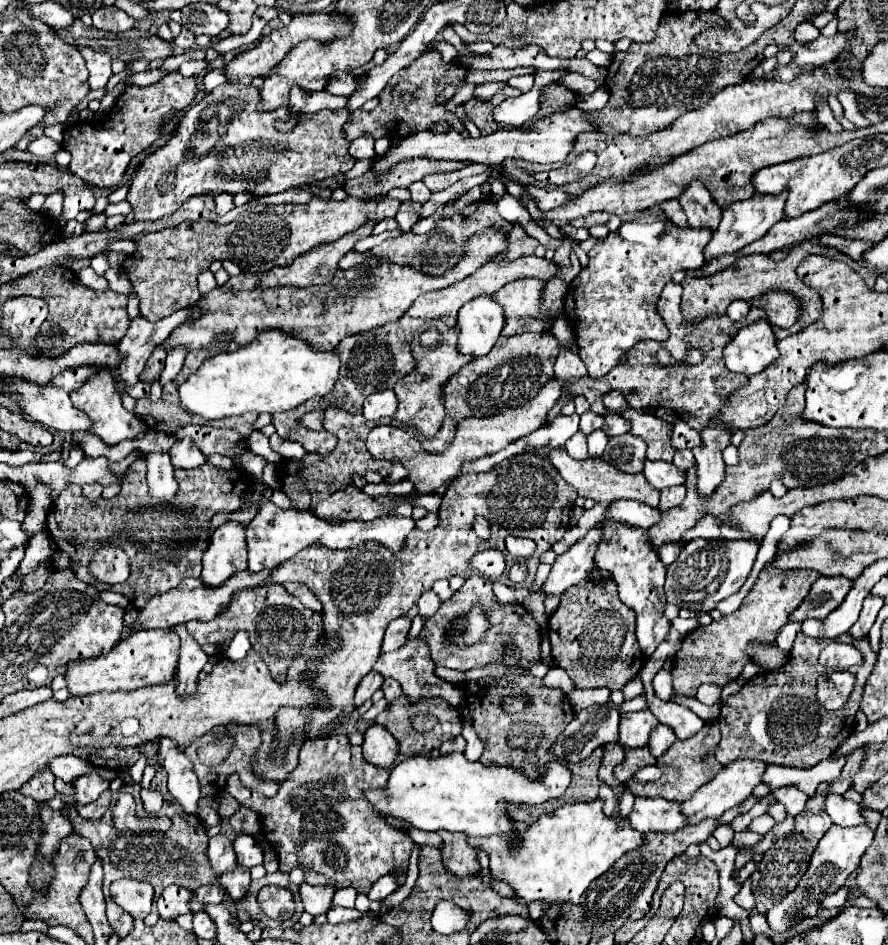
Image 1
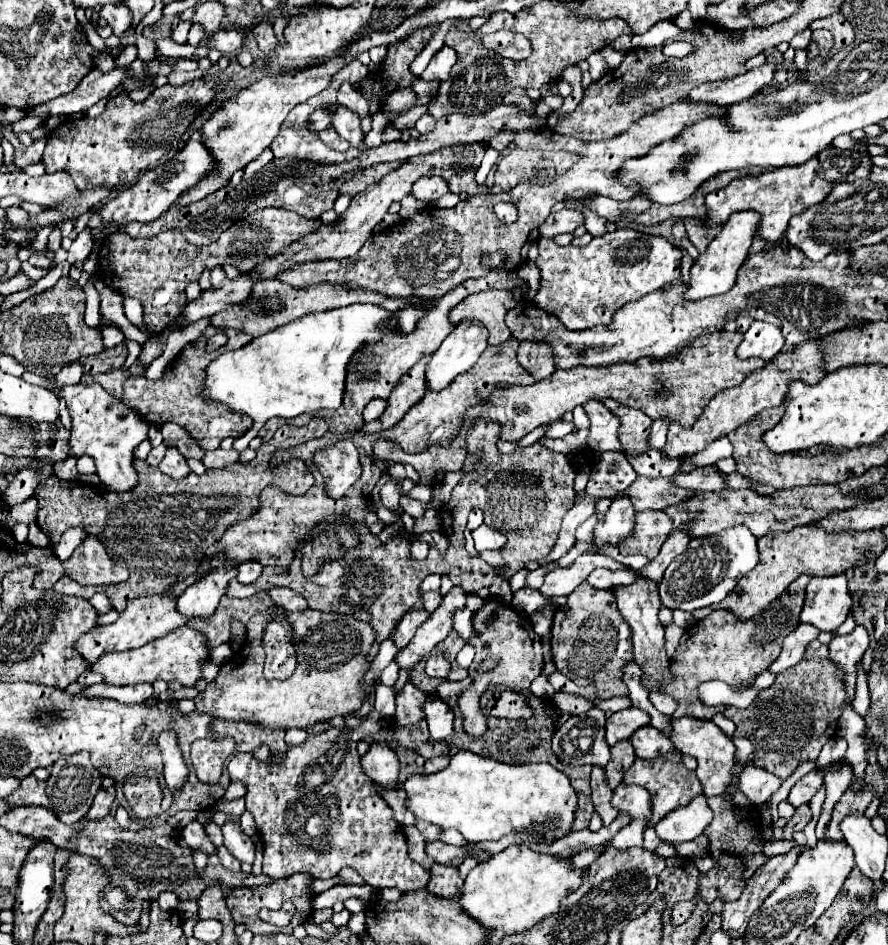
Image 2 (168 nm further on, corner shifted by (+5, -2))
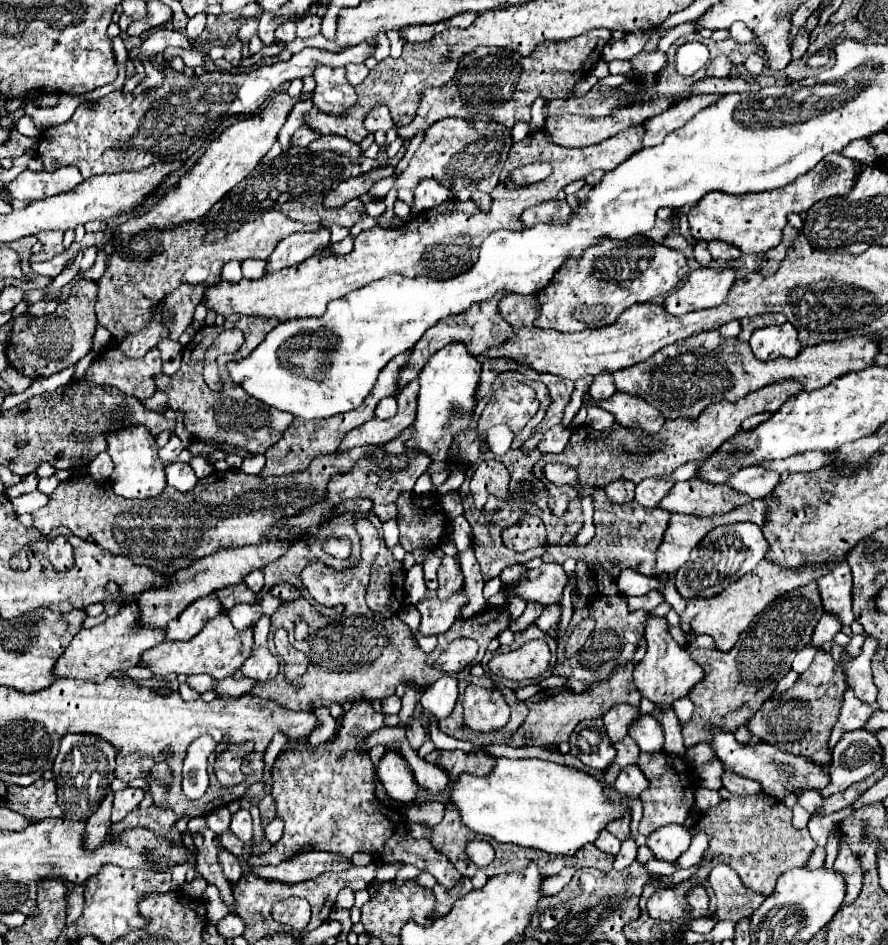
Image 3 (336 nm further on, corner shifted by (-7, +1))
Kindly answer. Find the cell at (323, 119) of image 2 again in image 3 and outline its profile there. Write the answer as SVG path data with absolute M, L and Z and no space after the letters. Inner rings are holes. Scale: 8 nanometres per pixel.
M302 124L294 136L292 136L292 146L308 146L312 140L320 138L320 132L316 132L314 128L310 128L308 124Z

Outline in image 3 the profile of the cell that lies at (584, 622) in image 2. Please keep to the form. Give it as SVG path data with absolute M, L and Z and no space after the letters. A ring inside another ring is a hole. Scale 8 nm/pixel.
M592 596L588 602L588 608L590 608L590 618L596 620L596 628L592 630L590 638L586 640L586 644L580 648L580 652L574 658L570 658L570 660L558 658L556 666L552 668L554 674L566 676L570 680L572 692L578 692L578 694L590 690L592 684L606 682L618 666L632 660L634 652L638 650L638 646L644 638L646 612L642 612L642 610L632 612L628 608L628 602L624 596L610 598L608 602L604 602L600 596Z

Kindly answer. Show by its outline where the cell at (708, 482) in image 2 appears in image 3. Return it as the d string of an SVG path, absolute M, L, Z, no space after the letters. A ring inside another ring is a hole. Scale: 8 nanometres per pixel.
M748 466L748 468L740 468L736 474L732 474L726 480L726 484L732 490L748 494L750 498L764 498L770 494L770 490L774 490L774 486L778 484L778 478L780 478L780 474L776 474L776 472Z

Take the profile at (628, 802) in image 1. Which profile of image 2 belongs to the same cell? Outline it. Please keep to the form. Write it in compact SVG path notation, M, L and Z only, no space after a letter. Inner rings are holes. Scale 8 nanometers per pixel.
M592 849L586 853L576 853L570 857L570 869L586 869L596 857L598 857L598 853Z

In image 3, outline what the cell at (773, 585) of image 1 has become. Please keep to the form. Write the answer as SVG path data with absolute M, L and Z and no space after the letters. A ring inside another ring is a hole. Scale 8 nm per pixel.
M812 582L804 588L778 596L770 606L766 606L758 620L754 620L748 630L742 632L742 642L736 642L734 650L722 652L706 634L694 636L686 650L704 670L704 678L688 694L688 698L694 702L694 714L682 728L686 748L690 748L694 742L710 742L710 738L706 738L710 726L722 726L730 732L744 726L752 714L760 710L764 700L770 698L776 682L790 672L794 656L810 642L822 614L824 610L818 584Z

